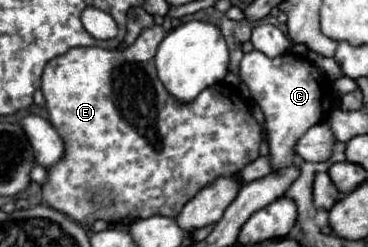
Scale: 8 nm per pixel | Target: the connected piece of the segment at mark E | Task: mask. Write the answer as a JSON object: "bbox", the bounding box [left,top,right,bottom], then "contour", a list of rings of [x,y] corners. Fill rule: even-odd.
{"bbox":[42,25,262,225],"contour":[[[154,25],[150,29],[144,29],[140,33],[140,37],[136,39],[136,43],[126,47],[126,49],[108,51],[108,49],[102,49],[102,47],[74,47],[66,55],[54,57],[44,67],[44,73],[42,73],[42,93],[46,97],[46,109],[48,109],[48,115],[50,115],[50,123],[52,123],[52,127],[60,133],[60,137],[66,143],[64,159],[56,167],[48,169],[48,181],[46,181],[46,185],[42,185],[42,197],[44,197],[44,201],[52,209],[62,211],[64,215],[68,215],[70,219],[74,219],[78,223],[90,223],[90,225],[96,219],[104,219],[108,223],[120,223],[120,221],[128,221],[134,215],[140,217],[140,219],[146,219],[146,217],[152,217],[152,215],[176,217],[182,211],[182,207],[200,189],[212,185],[218,177],[236,175],[238,171],[242,171],[248,163],[252,163],[258,157],[258,147],[262,143],[260,125],[254,121],[250,109],[246,107],[246,103],[238,97],[238,93],[232,87],[228,87],[226,83],[224,85],[208,87],[206,91],[202,91],[202,95],[198,95],[198,99],[194,99],[194,103],[174,103],[174,99],[170,99],[170,95],[166,95],[166,89],[160,83],[160,79],[156,75],[156,67],[154,67],[156,49],[158,49],[158,45],[162,43],[164,37],[166,37],[164,29],[160,25]]]}

